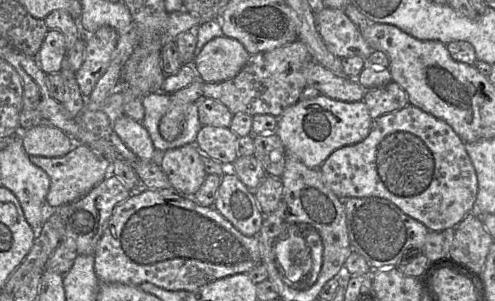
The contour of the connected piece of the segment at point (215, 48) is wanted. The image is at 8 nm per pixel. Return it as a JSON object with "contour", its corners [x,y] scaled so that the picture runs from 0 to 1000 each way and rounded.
{"contour":[[[448,120],[410,156],[390,199],[390,223],[410,272],[451,272],[481,249],[505,186],[479,130]]]}

